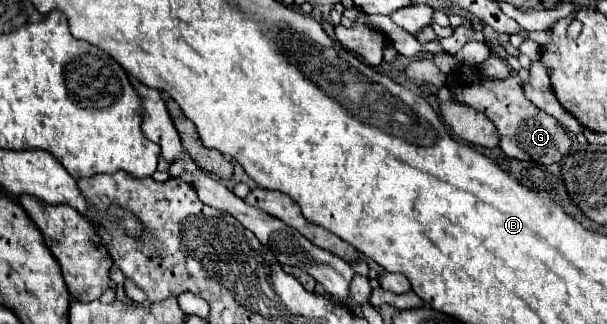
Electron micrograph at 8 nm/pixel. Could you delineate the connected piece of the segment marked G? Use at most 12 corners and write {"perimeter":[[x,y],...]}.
{"perimeter":[[521,78],[449,84],[483,112],[505,156],[561,162],[571,138],[533,106]]}

